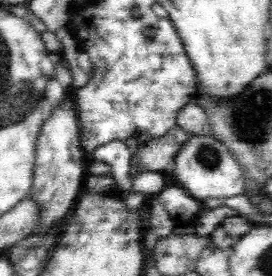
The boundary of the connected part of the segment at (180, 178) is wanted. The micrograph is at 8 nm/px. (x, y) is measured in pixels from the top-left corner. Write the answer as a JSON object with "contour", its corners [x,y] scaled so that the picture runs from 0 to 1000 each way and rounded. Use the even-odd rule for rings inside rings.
{"contour":[[[702,493],[669,533],[640,583],[643,670],[662,670],[691,703],[743,732],[761,714],[831,721],[897,699],[897,638],[868,572],[838,536],[783,493]]]}

